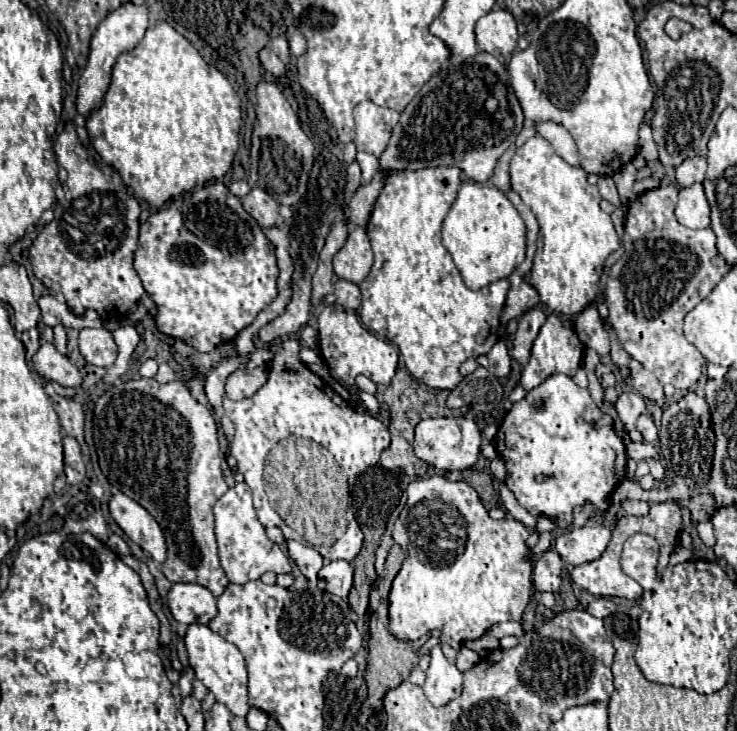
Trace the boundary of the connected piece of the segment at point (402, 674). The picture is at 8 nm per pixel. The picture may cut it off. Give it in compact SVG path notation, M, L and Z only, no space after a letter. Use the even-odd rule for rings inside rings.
M383 600L379 604L379 608L369 618L369 658L367 658L367 676L365 676L365 682L367 682L367 688L369 688L367 704L371 708L379 710L383 706L385 692L391 690L391 688L397 688L409 676L409 672L417 666L417 662L419 662L417 652L405 640L397 640L389 632L387 602Z

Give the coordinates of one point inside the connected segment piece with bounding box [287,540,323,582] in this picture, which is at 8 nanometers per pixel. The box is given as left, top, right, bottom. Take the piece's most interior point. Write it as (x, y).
(309, 562)

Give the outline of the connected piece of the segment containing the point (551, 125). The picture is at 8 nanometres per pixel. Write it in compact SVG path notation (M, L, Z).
M535 122L535 128L537 128L537 132L539 132L545 140L549 140L549 142L555 146L557 154L559 154L563 160L567 160L567 162L573 164L573 166L579 162L579 160L577 160L575 142L573 142L571 134L569 134L563 126L559 126L559 124L555 124L555 122Z

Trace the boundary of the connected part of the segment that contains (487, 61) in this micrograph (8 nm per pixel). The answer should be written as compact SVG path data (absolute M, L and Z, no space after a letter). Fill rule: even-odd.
M487 52L471 56L465 62L449 68L445 76L441 68L401 112L389 144L379 156L377 174L371 178L371 182L361 184L349 196L347 206L343 208L345 220L365 228L369 214L381 196L385 178L401 170L457 166L467 174L467 178L487 182L495 168L495 160L509 146L513 146L521 128L523 112L511 88L509 72L495 56Z

